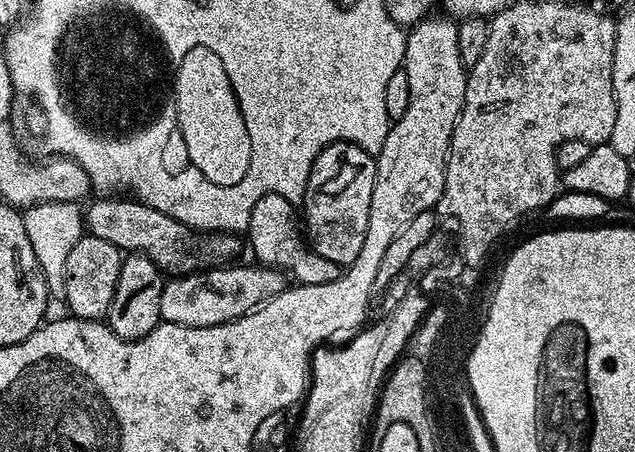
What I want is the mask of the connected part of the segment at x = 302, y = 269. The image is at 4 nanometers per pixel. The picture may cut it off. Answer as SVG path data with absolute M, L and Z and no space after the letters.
M268 192L258 198L250 210L250 222L247 223L246 242L254 254L253 259L263 267L275 268L288 275L295 283L304 285L322 285L334 282L342 274L341 265L322 258L309 247L300 233L300 220L296 206L280 194Z

